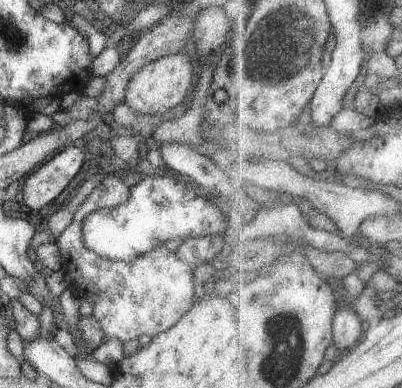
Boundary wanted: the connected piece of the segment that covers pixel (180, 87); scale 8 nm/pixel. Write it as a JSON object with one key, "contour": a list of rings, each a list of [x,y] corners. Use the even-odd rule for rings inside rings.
{"contour":[[[178,53],[175,55],[166,55],[145,64],[130,78],[126,86],[123,102],[128,104],[132,110],[138,114],[161,116],[170,109],[175,108],[190,96],[192,86],[192,76],[194,68],[192,67],[193,56]]]}

